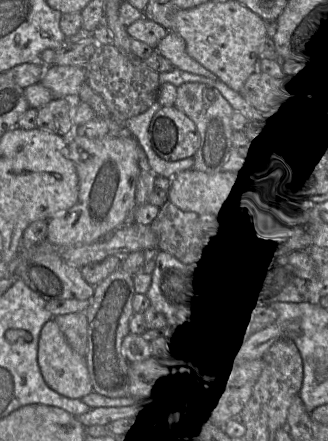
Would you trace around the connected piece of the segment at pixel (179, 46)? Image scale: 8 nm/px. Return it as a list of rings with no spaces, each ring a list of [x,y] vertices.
[[[174,31],[167,33],[158,43],[156,51],[168,59],[173,64],[174,68],[205,76],[214,81],[219,80],[214,73],[206,69],[187,53],[184,39]]]

